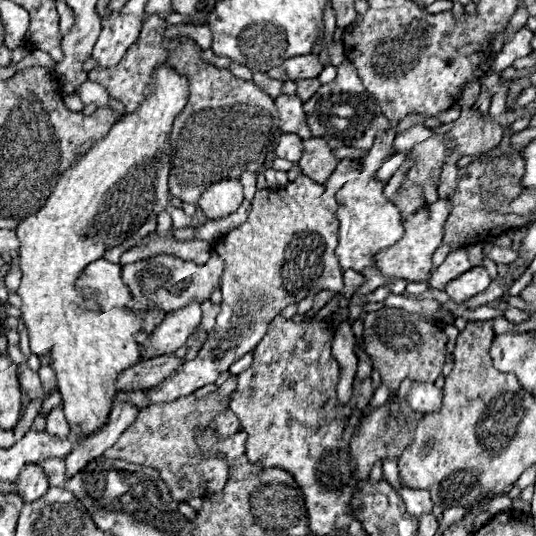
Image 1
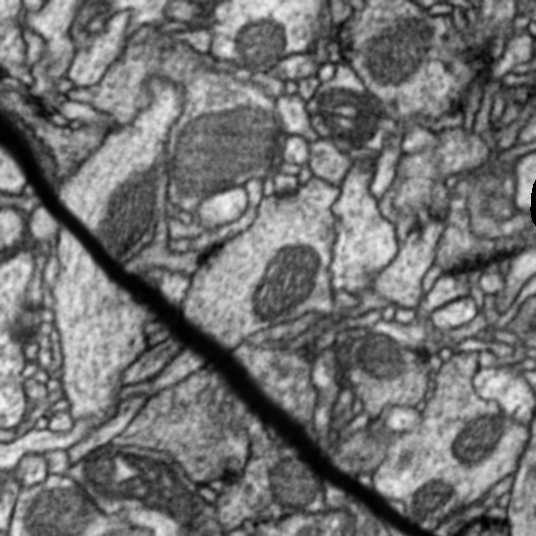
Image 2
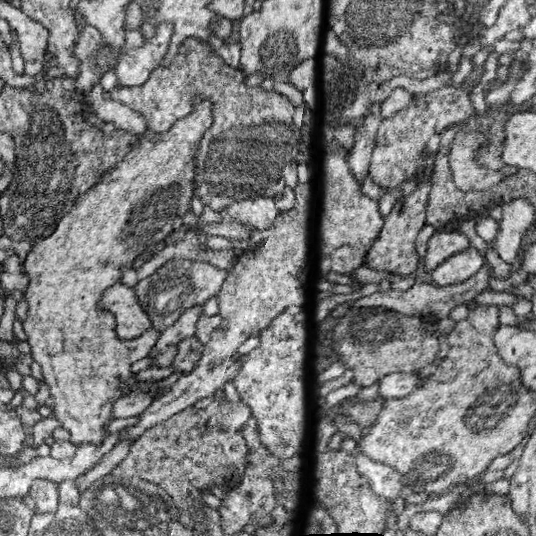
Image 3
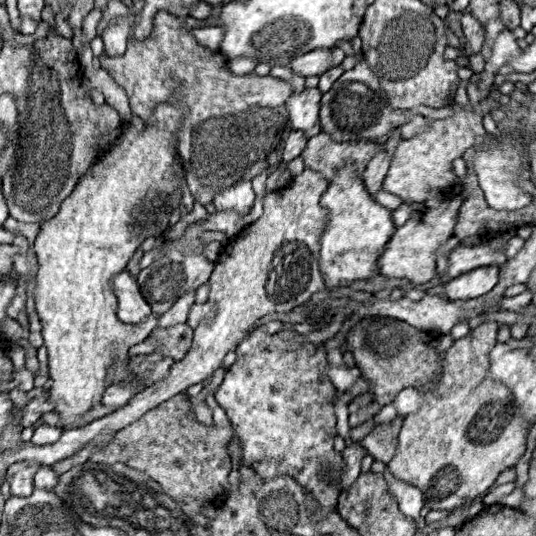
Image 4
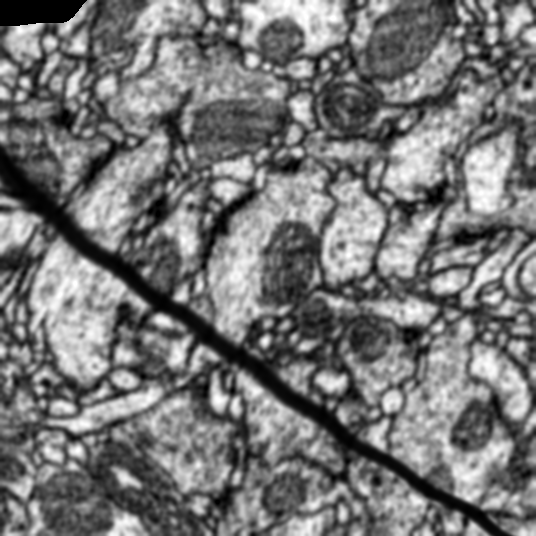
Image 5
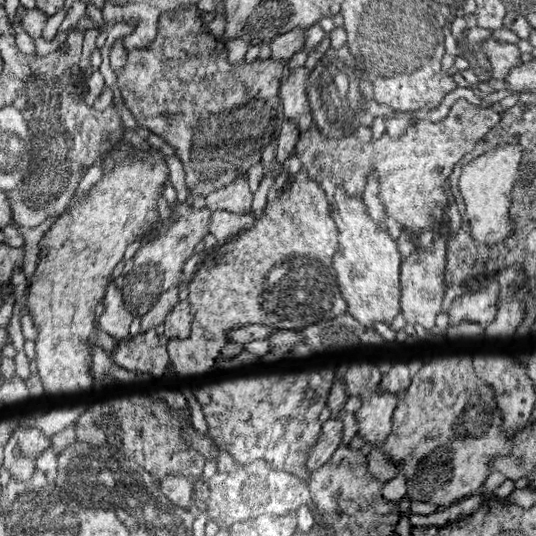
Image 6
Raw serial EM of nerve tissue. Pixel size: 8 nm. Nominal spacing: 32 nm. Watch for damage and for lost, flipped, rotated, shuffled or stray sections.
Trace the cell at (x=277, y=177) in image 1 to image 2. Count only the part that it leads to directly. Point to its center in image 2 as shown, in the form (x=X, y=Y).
(x=285, y=184)

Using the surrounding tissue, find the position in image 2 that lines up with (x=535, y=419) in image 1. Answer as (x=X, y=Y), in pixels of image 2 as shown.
(x=514, y=436)

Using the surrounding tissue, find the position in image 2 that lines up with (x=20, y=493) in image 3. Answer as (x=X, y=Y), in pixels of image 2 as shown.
(x=9, y=465)

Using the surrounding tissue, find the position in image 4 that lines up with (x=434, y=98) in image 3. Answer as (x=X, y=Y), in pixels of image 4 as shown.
(x=451, y=125)

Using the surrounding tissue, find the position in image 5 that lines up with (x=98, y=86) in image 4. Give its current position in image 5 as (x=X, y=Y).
(x=87, y=127)

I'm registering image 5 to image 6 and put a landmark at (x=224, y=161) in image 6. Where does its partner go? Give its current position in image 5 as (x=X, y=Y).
(x=229, y=137)

